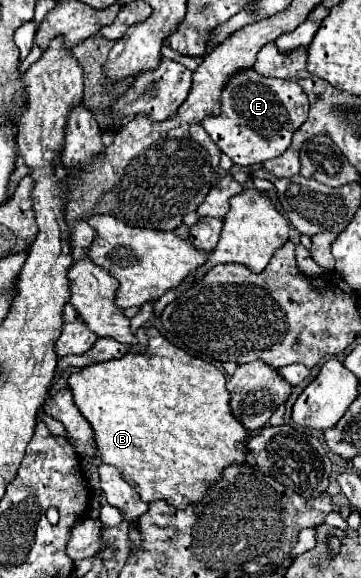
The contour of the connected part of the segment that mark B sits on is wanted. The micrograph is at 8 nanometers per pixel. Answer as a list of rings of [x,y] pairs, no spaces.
[[[147,328],[147,348],[143,354],[125,354],[117,360],[109,360],[109,362],[97,362],[93,366],[85,366],[81,368],[77,374],[71,374],[67,384],[69,384],[69,390],[73,394],[73,400],[75,400],[75,406],[79,408],[79,412],[85,416],[85,420],[91,424],[93,428],[93,434],[95,434],[95,446],[97,446],[97,452],[99,452],[99,460],[103,464],[111,464],[115,466],[121,476],[125,480],[131,482],[131,486],[137,490],[137,494],[145,500],[145,502],[151,502],[151,500],[167,500],[171,506],[175,508],[185,508],[187,504],[193,504],[197,500],[201,500],[205,496],[205,486],[209,486],[211,482],[215,482],[217,478],[221,478],[221,470],[233,462],[245,462],[245,452],[239,450],[235,446],[235,442],[245,442],[247,440],[247,430],[241,428],[241,424],[237,424],[237,420],[233,418],[231,414],[231,408],[229,408],[229,392],[225,388],[225,376],[209,362],[201,360],[201,358],[195,358],[195,356],[189,356],[185,350],[181,348],[175,348],[171,342],[167,342],[161,332],[157,328]]]

